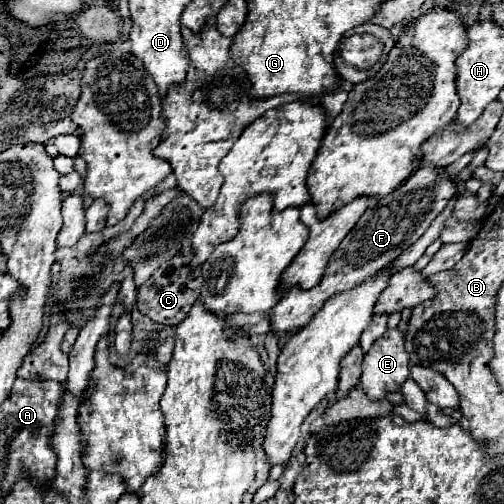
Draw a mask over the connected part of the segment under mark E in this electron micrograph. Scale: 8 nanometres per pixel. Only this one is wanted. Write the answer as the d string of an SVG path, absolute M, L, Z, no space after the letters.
M399 328L387 330L379 340L375 340L373 348L363 358L361 386L371 400L381 400L387 396L387 390L399 392L407 376L409 376L409 354L405 350L405 334Z

